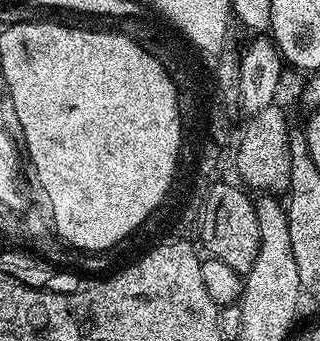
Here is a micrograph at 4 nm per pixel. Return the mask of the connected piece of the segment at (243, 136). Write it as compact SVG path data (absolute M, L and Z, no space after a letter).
M275 102L266 106L264 110L249 115L246 120L248 122L240 132L236 172L245 180L243 183L256 194L284 194L291 186L291 131L288 120L279 106L280 104Z

